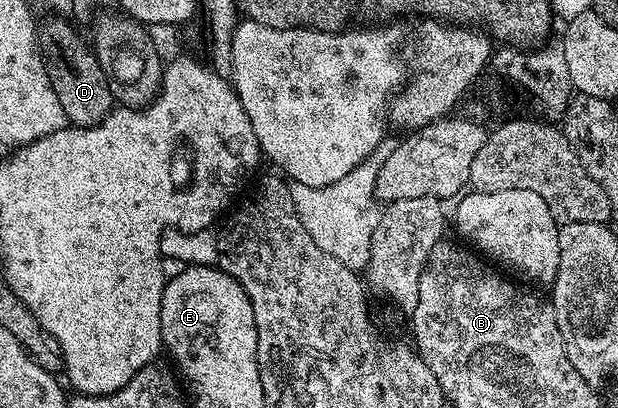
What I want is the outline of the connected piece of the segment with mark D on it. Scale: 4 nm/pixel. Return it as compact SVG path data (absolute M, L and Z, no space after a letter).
M50 18L40 32L40 51L46 61L46 73L52 82L52 90L56 90L56 98L60 98L60 106L64 106L64 114L71 125L90 128L99 124L115 107L116 101L108 78L98 64L94 49L86 44L65 24L65 19Z

